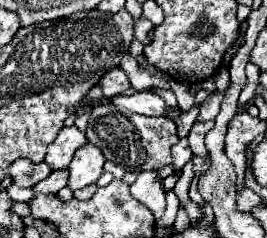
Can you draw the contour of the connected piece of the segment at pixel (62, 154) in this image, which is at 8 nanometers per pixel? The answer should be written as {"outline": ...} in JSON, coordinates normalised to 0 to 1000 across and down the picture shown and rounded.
{"outline":[[[240,529],[210,571],[210,588],[195,597],[195,613],[180,613],[172,681],[187,689],[195,714],[255,706],[277,639],[315,605],[322,605],[322,563],[307,546],[292,546],[285,529],[262,529],[262,538]]]}

